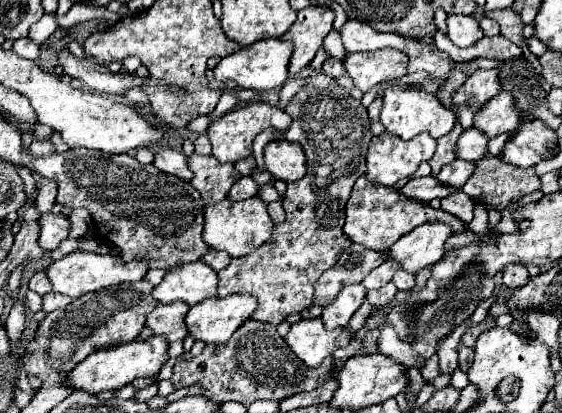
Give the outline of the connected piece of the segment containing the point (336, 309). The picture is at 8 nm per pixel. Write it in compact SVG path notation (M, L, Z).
M362 284L344 286L338 296L322 308L322 322L326 328L334 330L338 326L346 326L352 314L360 308L360 304L366 298L366 288Z

